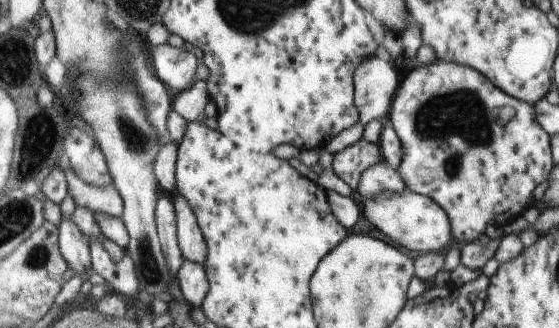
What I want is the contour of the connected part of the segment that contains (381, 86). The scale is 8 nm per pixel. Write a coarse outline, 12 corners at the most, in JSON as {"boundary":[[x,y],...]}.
{"boundary":[[384,52],[355,73],[360,122],[388,116],[400,84]]}

